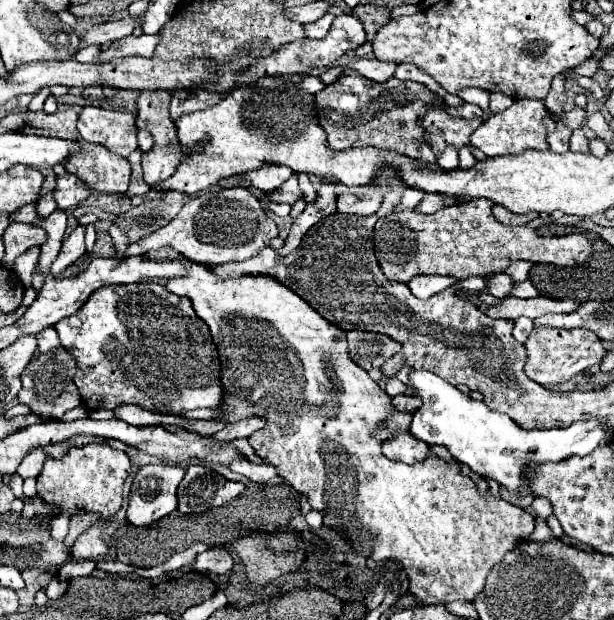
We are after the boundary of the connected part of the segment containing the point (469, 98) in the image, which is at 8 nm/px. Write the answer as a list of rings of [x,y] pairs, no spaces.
[[[464,88],[462,92],[458,92],[458,98],[462,98],[464,102],[474,102],[478,106],[488,108],[484,110],[483,121],[489,118],[489,92],[482,90],[482,88]]]

